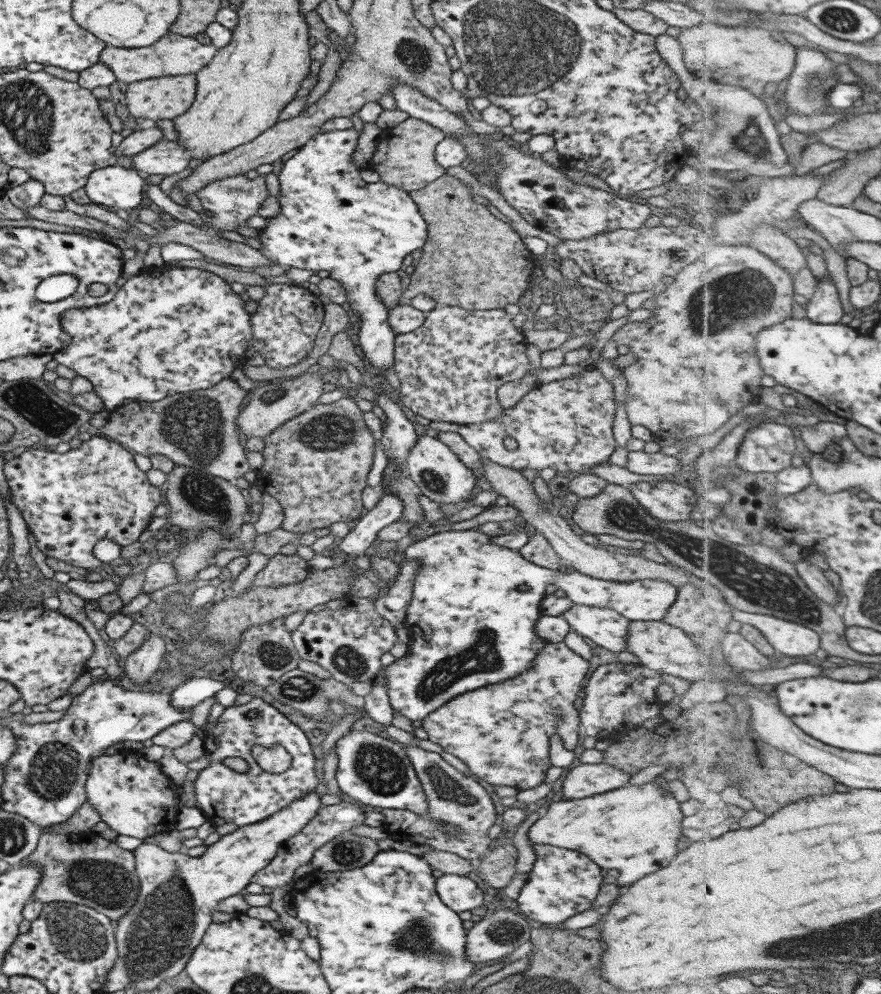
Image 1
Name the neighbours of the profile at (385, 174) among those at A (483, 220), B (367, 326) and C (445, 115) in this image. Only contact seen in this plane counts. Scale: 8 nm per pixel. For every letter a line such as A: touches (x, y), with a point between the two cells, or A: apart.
A: touches (426, 184)
B: touches (394, 188)
C: touches (428, 123)

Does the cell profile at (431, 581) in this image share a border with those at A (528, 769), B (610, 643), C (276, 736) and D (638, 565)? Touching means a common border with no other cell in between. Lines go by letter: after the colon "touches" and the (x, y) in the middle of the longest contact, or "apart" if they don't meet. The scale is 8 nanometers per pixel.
A: touches (484, 685)
B: touches (604, 607)
C: apart
D: touches (625, 581)

